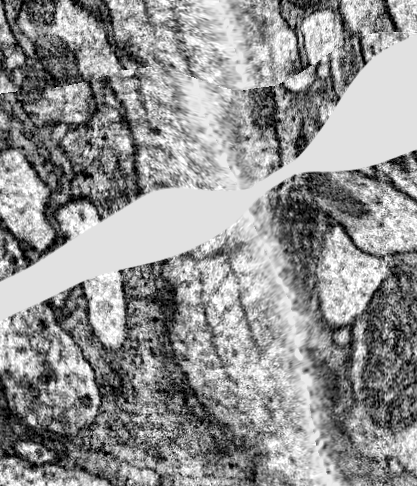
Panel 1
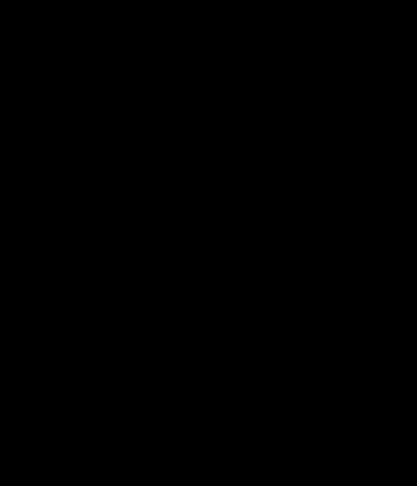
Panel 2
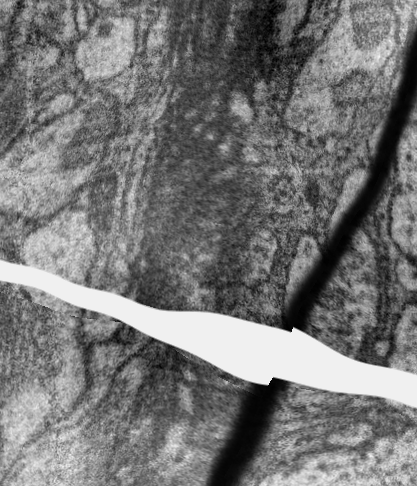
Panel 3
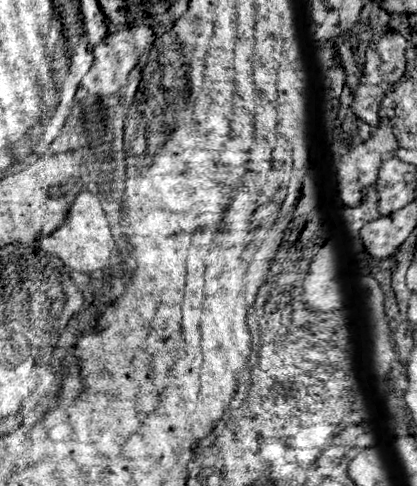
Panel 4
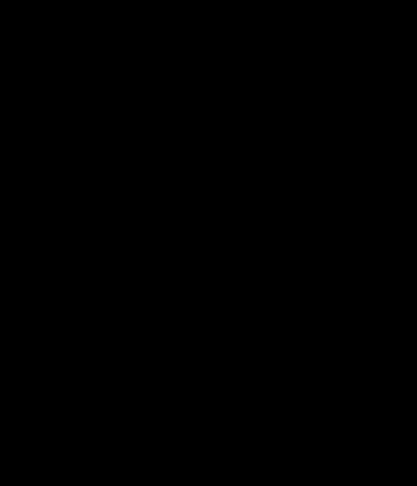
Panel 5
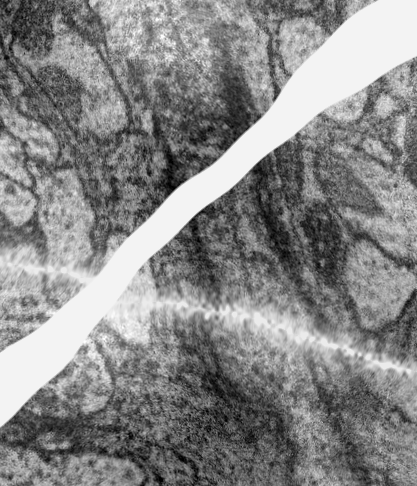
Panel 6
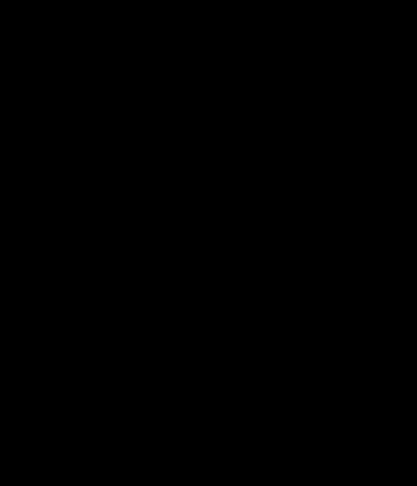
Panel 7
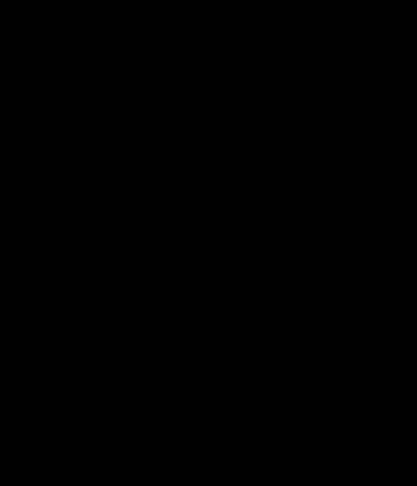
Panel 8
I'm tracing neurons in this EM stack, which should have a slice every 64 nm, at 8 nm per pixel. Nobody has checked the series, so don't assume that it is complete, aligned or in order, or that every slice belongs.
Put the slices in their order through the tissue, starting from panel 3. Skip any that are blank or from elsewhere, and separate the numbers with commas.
3, 6, 1, 4

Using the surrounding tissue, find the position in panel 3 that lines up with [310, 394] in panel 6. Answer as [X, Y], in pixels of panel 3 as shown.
[141, 410]

